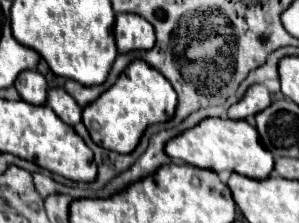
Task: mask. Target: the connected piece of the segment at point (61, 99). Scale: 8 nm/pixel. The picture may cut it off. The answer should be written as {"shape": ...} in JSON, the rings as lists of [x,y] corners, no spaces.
{"shape":[[[52,88],[48,92],[48,102],[46,102],[58,116],[62,122],[66,122],[68,126],[74,126],[82,120],[82,110],[76,104],[76,100],[64,90],[64,88]]]}

